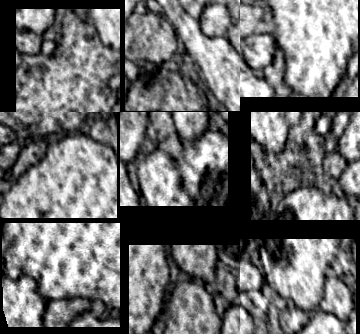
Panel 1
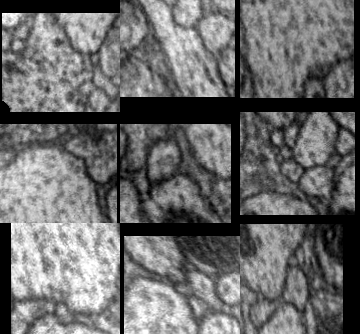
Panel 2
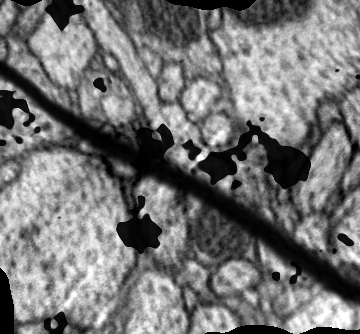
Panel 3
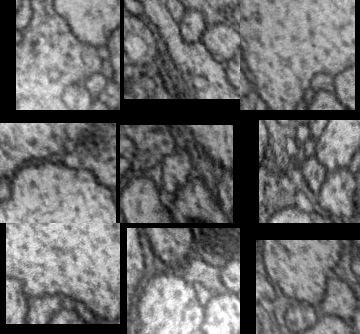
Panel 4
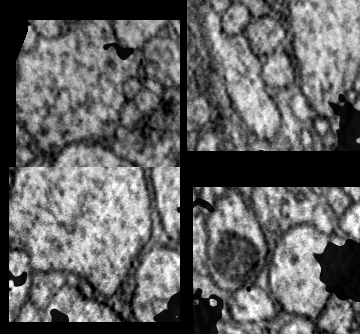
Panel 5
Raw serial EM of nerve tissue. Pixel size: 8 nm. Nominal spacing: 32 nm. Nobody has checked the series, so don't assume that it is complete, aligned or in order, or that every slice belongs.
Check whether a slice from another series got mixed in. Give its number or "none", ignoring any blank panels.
none

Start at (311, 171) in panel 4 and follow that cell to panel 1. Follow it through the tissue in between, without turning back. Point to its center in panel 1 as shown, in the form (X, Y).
(335, 166)

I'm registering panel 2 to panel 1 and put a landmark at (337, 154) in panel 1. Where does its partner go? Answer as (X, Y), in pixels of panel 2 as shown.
(293, 164)

